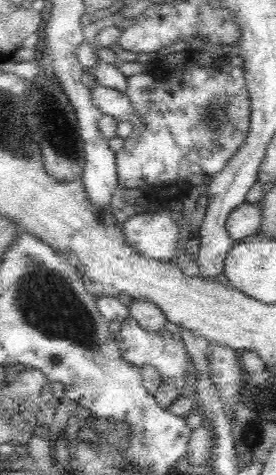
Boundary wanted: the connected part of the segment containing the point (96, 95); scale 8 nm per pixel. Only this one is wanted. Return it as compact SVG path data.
M97 84L91 88L91 99L101 114L109 114L119 122L131 120L134 108L124 92Z

